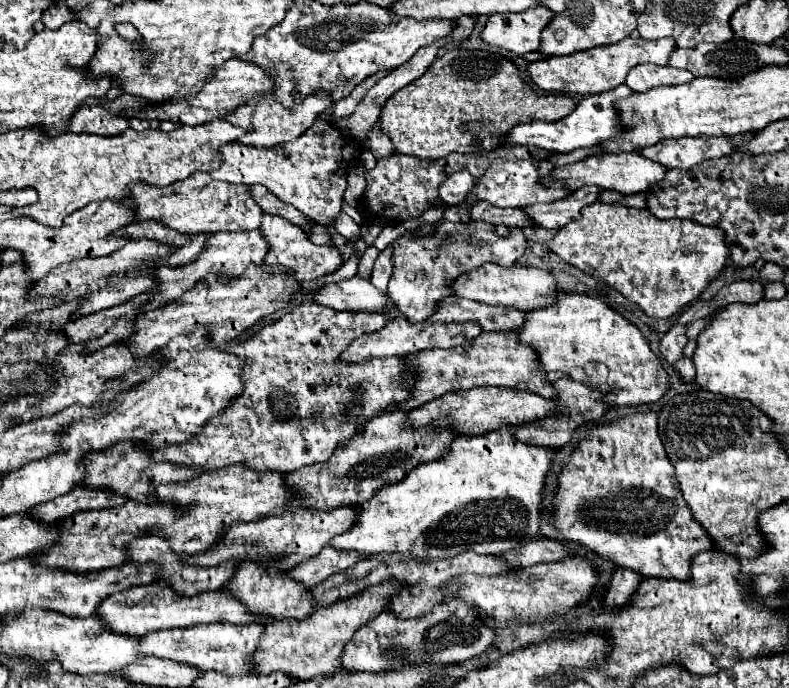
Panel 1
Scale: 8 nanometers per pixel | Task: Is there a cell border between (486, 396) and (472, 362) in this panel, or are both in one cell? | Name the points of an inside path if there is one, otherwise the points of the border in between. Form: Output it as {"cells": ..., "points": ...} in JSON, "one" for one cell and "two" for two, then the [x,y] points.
{"cells":"two","points":[[430,403],[447,393],[461,392],[484,386],[504,387],[510,390],[527,390],[541,395],[541,397]]}

